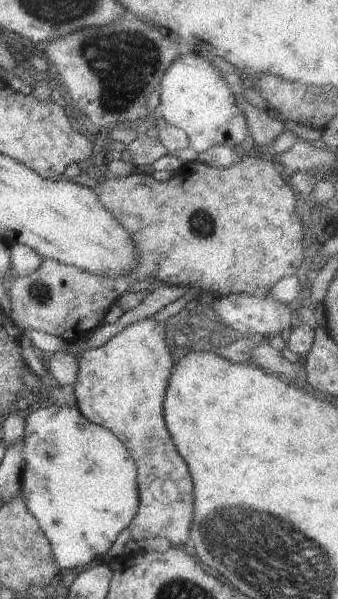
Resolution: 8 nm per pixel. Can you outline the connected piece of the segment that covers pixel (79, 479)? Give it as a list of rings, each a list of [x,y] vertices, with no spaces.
[[[61,403],[43,409],[34,406],[24,429],[22,498],[51,543],[57,567],[67,572],[87,567],[95,559],[104,560],[119,533],[131,525],[138,512],[137,467],[131,454],[109,429],[85,419],[77,408],[65,408]]]

